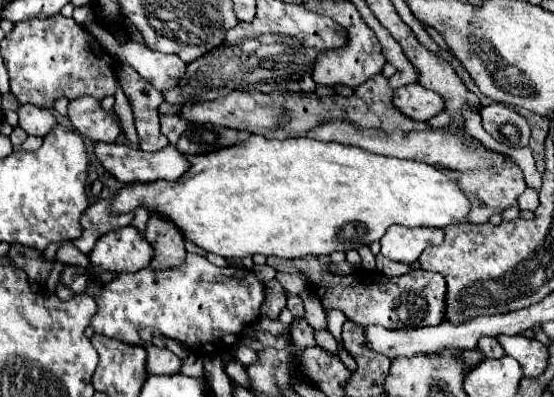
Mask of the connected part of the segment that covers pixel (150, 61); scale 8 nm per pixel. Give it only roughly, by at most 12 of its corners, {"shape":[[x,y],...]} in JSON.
{"shape":[[100,25],[96,41],[160,93],[180,85],[186,63],[142,43],[120,45]]}

